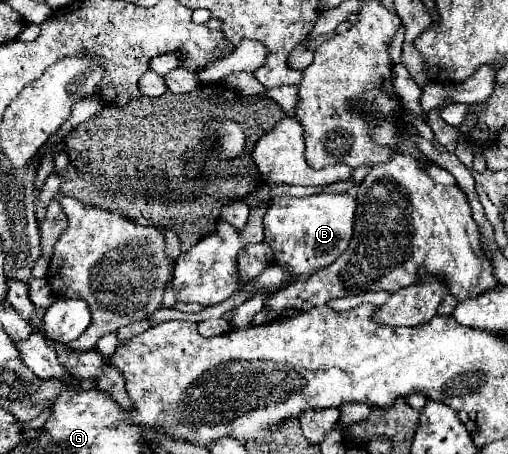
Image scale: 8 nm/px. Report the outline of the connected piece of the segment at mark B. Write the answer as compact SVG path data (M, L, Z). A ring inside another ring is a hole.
M320 193L312 197L274 197L266 215L264 215L264 237L272 247L274 263L286 267L286 271L294 277L308 277L328 265L332 265L346 249L354 233L354 213L356 199L348 193Z

